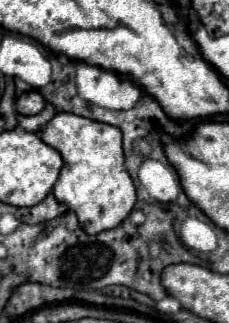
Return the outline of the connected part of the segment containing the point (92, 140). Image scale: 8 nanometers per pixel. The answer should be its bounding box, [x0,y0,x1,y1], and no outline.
[40,114,136,234]

